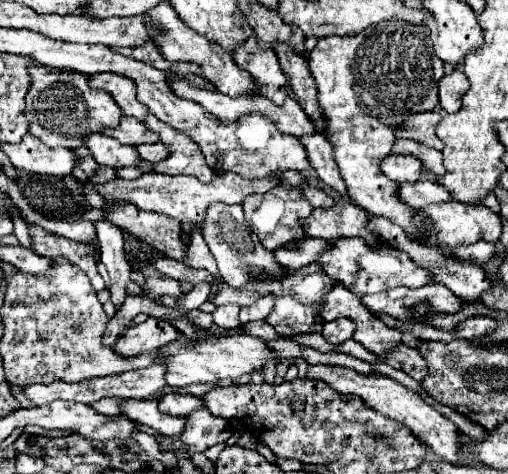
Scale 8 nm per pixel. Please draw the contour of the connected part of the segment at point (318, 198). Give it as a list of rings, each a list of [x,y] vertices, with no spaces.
[[[304,187],[304,189],[300,189],[302,193],[304,193],[304,197],[312,203],[312,207],[322,207],[322,209],[330,209],[336,201],[330,197],[330,195],[326,195],[320,187]]]

